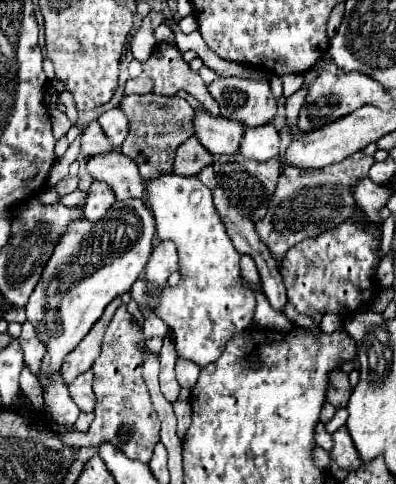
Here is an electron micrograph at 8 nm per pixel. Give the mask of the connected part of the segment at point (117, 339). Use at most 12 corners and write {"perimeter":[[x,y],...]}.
{"perimeter":[[123,319],[93,363],[95,421],[61,443],[111,441],[147,463],[161,421],[141,377],[143,333]]}

